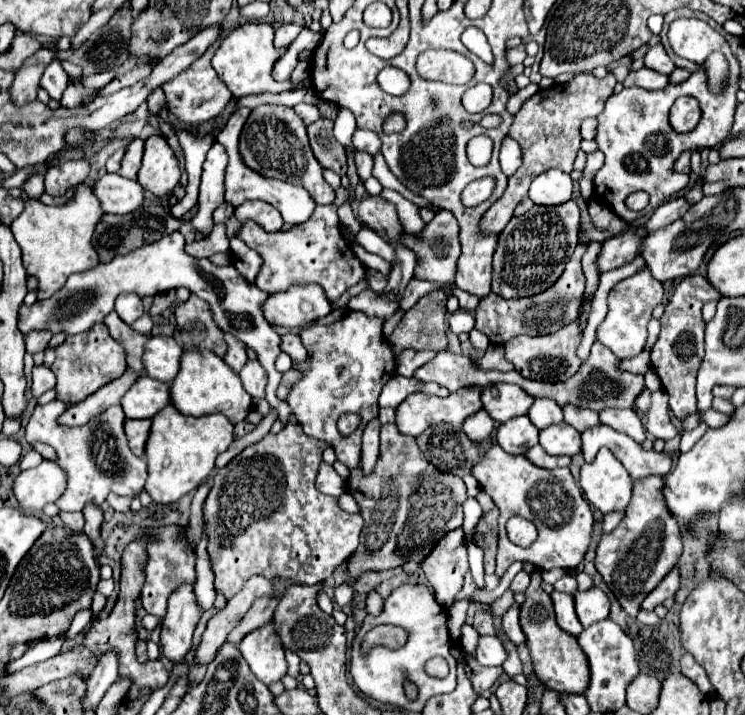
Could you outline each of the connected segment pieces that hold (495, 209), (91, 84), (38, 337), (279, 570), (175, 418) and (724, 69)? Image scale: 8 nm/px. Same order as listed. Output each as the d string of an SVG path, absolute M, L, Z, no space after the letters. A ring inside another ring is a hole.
M582 73L582 75L576 75L568 83L556 83L554 87L546 91L538 91L536 95L532 95L530 99L522 103L520 111L514 115L514 123L508 135L514 141L518 141L524 161L520 169L508 179L508 187L504 195L480 219L480 231L484 235L498 235L506 227L506 223L514 215L516 205L528 195L528 187L536 175L552 167L562 169L564 173L572 173L572 165L574 165L576 153L580 149L580 139L582 139L580 123L586 117L596 117L602 111L604 101L610 95L612 95L612 85L606 79L596 79L590 73Z
M116 70L100 71L100 73L92 73L88 77L82 76L84 86L94 89L100 89L111 82L116 77Z
M34 331L32 335L26 335L26 353L34 355L38 351L44 351L52 335L46 335L46 331Z
M290 421L280 433L268 433L258 443L248 445L238 457L230 461L230 465L214 475L212 491L204 503L204 519L208 523L208 555L216 575L214 585L216 591L222 591L226 599L236 595L242 589L242 583L250 579L250 575L264 575L270 581L276 577L288 577L294 583L304 585L322 583L358 547L362 517L342 511L336 497L320 493L314 485L318 465L322 461L322 451L326 447L328 443L306 435L298 421ZM270 477L272 485L268 485L268 489L258 489L266 501L262 497L256 497L254 505L242 507L242 493L256 491L256 483Z
M172 405L158 411L158 415L152 419L152 429L144 447L148 461L148 479L144 489L148 495L156 503L174 503L186 493L194 491L212 475L216 457L232 443L232 429L234 425L222 413L186 417Z
M712 53L710 59L704 63L704 67L706 67L706 73L708 73L710 89L720 91L724 81L726 81L726 75L728 75L728 63L726 63L724 55L722 53Z

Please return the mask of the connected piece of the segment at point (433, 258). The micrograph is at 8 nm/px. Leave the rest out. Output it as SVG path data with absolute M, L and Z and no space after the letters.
M438 211L436 217L426 225L426 239L418 243L418 239L410 239L410 235L404 235L402 241L416 253L418 257L418 269L416 277L426 281L438 281L446 287L448 297L452 297L450 285L454 285L454 273L456 273L456 261L460 257L460 241L458 241L458 221L454 213L450 211Z

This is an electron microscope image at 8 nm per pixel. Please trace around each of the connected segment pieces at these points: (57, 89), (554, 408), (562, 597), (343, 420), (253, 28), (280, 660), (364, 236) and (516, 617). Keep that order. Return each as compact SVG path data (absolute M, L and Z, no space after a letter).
M54 61L46 67L40 85L50 93L52 99L60 99L62 91L68 87L68 75L64 73L60 61Z
M538 397L534 399L530 411L528 411L528 417L530 421L538 427L538 429L544 429L552 423L560 423L562 421L562 409L556 401L552 399L546 399L546 397Z
M552 591L552 603L554 603L554 609L556 609L556 621L558 625L570 633L570 635L578 635L582 631L582 625L574 613L574 599L572 595L568 593L558 593L558 591Z
M350 413L341 415L337 425L342 435L349 436L357 429L359 423L360 417L356 414Z
M242 23L238 27L234 27L220 43L216 55L212 57L212 67L216 69L218 77L228 85L228 89L232 91L234 97L244 97L244 95L252 95L252 93L282 93L282 91L296 91L296 85L309 76L310 64L299 61L294 69L291 78L287 81L274 81L270 75L272 65L276 63L276 59L282 55L278 49L274 49L272 45L274 39L274 29L268 23Z
M270 621L264 627L254 629L240 641L240 653L248 661L252 673L266 685L280 681L286 675L284 647L276 631L276 623Z
M362 227L362 229L360 229L360 233L358 233L358 243L360 243L366 251L376 253L376 255L380 255L380 257L388 259L390 263L394 263L394 253L390 251L390 245L388 245L382 237L378 237L374 231L370 231L370 229Z
M516 603L508 609L508 613L502 617L502 629L504 633L512 639L512 643L520 645L526 643L526 633L520 627L520 609L516 607Z

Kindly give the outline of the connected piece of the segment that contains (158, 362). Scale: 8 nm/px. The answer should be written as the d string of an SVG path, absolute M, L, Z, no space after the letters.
M150 335L144 345L144 355L142 355L146 375L150 375L152 379L170 383L174 375L178 373L182 351L184 349L172 337Z

